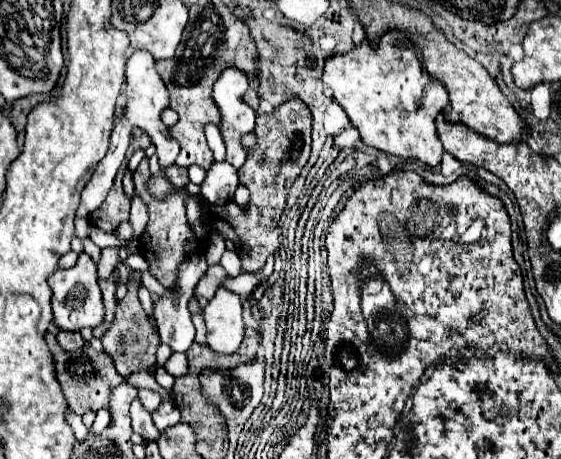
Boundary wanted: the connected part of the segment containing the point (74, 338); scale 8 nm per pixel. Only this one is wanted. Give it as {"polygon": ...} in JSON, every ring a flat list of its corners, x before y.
{"polygon":[[61,331,61,333,57,333,57,341,59,341,59,345,61,345,65,351,77,351,77,349,81,349,81,347,85,345,81,333,77,333,77,331,75,331,75,333]]}

